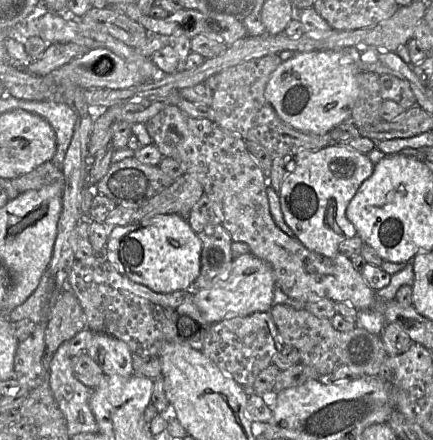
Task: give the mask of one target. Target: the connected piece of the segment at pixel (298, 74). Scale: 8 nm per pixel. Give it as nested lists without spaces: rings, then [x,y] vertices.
[[[320,50],[296,53],[281,61],[272,72],[265,88],[265,98],[279,118],[292,128],[317,135],[328,134],[331,129],[351,117],[359,94],[357,73],[361,71],[353,58],[344,51]]]

